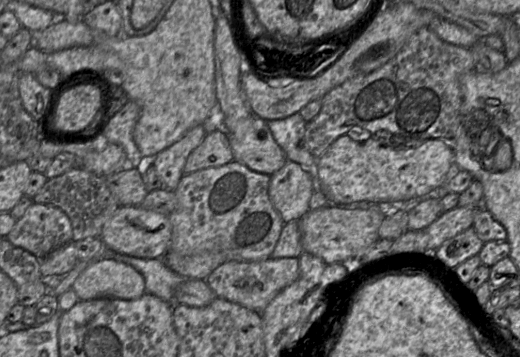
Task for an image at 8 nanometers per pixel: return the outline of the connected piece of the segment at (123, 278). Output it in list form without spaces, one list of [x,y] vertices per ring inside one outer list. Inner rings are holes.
[[[115,259],[92,262],[75,279],[72,289],[83,301],[104,297],[134,300],[146,292],[141,273]]]

